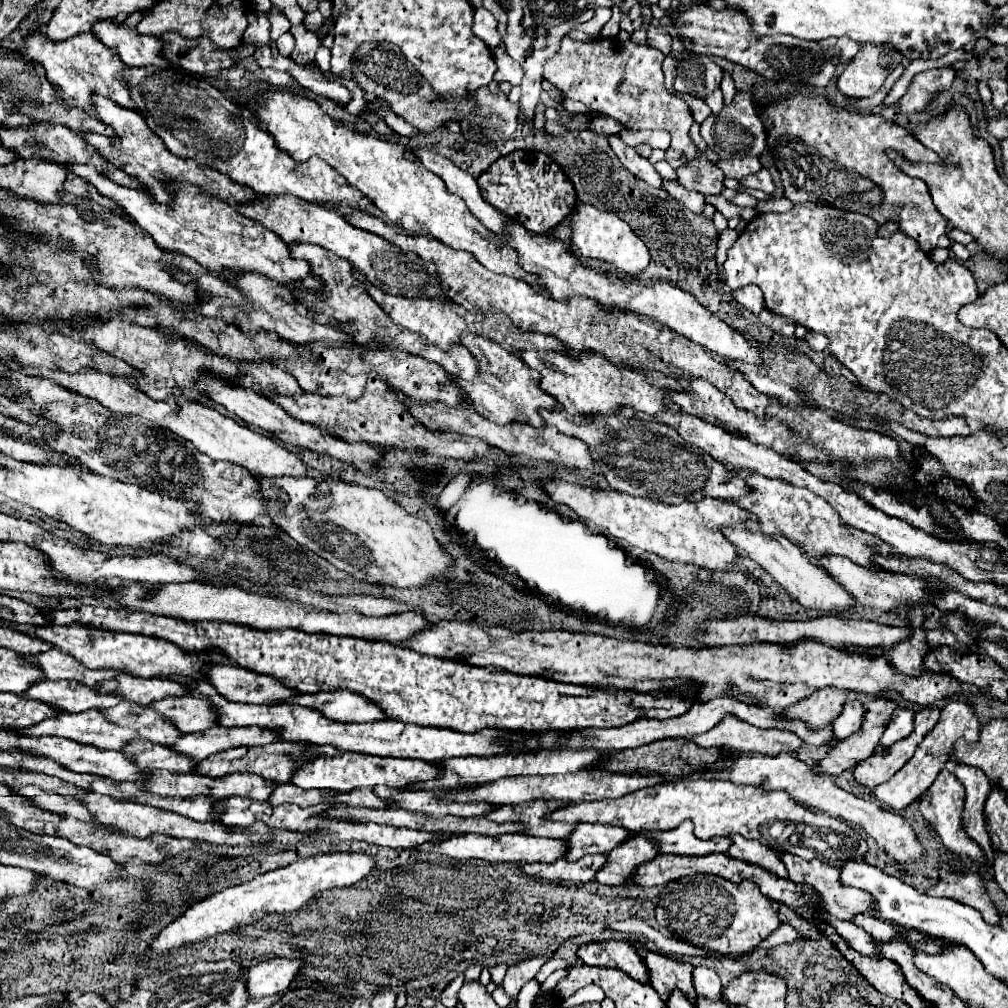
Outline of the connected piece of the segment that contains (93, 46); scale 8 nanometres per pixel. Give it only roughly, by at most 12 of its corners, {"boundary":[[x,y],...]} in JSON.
{"boundary":[[95,34],[27,40],[57,96],[95,114],[93,94],[135,110],[127,68]]}

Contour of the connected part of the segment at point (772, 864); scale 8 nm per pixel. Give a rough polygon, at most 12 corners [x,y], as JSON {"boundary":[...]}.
{"boundary":[[731,836],[731,858],[787,878],[779,854],[759,840]]}

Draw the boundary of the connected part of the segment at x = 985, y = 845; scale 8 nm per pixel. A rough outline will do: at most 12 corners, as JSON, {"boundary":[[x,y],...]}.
{"boundary":[[957,764],[957,780],[965,786],[963,826],[995,856],[985,828],[983,806],[991,792],[987,776],[975,766]]}

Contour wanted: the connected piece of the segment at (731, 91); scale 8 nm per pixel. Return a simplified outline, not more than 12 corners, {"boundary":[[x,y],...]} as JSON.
{"boundary":[[727,72],[723,78],[721,92],[725,106],[733,102],[737,90]]}

